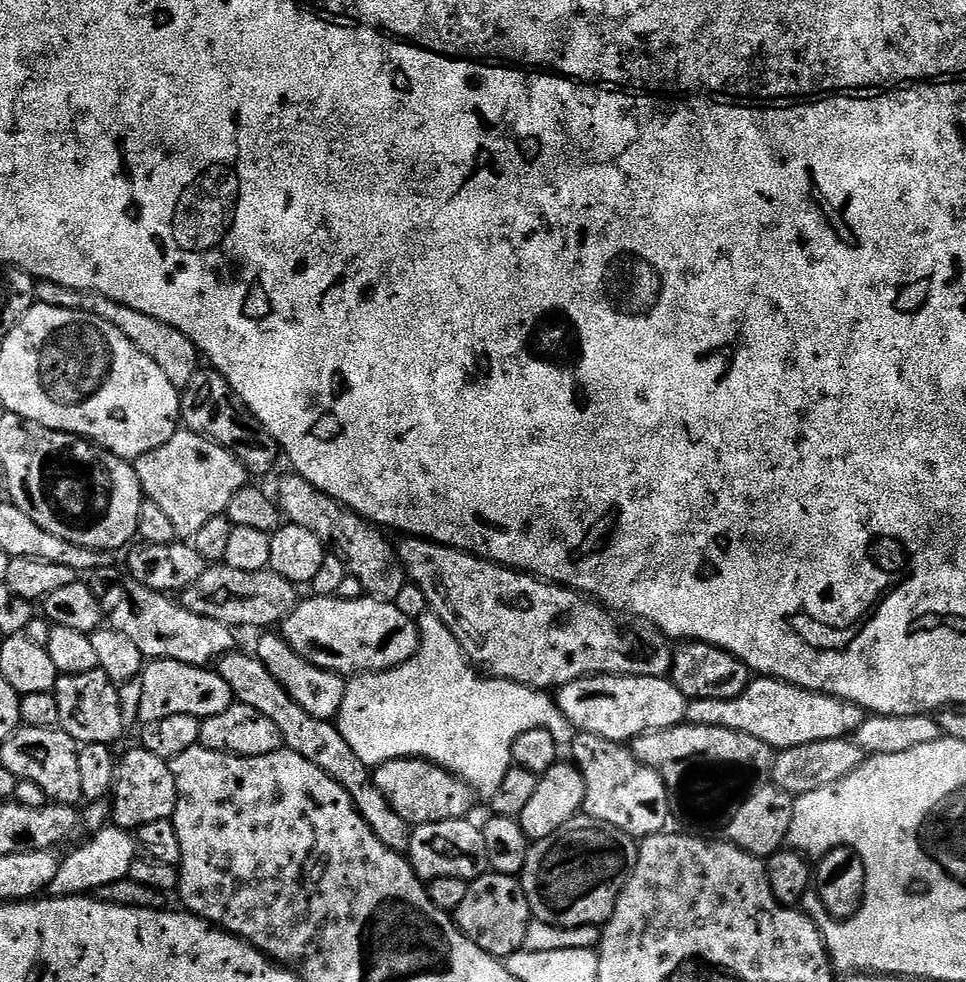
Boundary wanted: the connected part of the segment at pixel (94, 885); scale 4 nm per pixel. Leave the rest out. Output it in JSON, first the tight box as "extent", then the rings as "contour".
{"extent":[46,826,138,897],"contour":[[[105,826],[87,838],[89,840],[85,844],[78,845],[68,857],[65,855],[61,859],[58,874],[54,876],[54,882],[50,882],[46,890],[49,897],[95,894],[102,886],[110,886],[110,882],[128,879],[130,866],[134,866],[138,858],[135,835],[127,828]]]}

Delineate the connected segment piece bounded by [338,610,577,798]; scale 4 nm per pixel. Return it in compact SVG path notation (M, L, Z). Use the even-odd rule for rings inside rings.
M429 610L418 623L420 626L420 645L414 654L414 658L410 658L402 666L392 668L389 672L361 674L347 681L348 689L346 690L346 698L342 698L338 727L342 738L346 738L346 742L350 742L351 748L354 749L354 754L358 754L358 758L362 758L364 764L375 766L387 760L396 760L400 756L431 760L439 768L445 768L448 772L454 773L458 779L464 780L469 784L477 797L491 798L502 783L502 778L506 778L506 774L514 766L512 763L512 747L518 738L518 734L526 734L526 730L534 730L535 728L538 730L550 730L550 734L554 734L554 742L558 742L562 746L571 745L572 740L576 737L576 728L568 721L566 714L562 714L562 710L558 710L555 699L547 691L539 688L527 688L509 680L497 680L481 674L473 667L468 657L465 656L458 638L454 638L454 634L446 626L446 622L442 622L442 618L438 618L435 612Z

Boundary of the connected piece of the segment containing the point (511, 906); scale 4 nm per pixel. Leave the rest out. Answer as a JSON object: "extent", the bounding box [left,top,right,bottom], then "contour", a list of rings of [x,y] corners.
{"extent":[454,872,534,958],"contour":[[[497,872],[485,874],[469,883],[462,906],[454,913],[456,925],[482,950],[491,956],[507,958],[524,947],[527,928],[534,921],[524,887],[515,876],[503,876]]]}

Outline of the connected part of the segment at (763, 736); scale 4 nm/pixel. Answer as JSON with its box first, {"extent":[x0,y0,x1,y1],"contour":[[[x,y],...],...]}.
{"extent":[687,676,865,748],"contour":[[[770,676],[753,678],[738,694],[738,698],[702,698],[701,700],[688,701],[687,723],[694,726],[722,726],[726,730],[738,730],[742,734],[751,734],[773,748],[793,748],[806,746],[810,742],[826,742],[827,740],[843,740],[851,737],[862,726],[865,711],[854,702],[843,700],[837,696],[827,696],[821,692],[811,692],[805,688],[794,686],[785,680],[774,680]]]}

